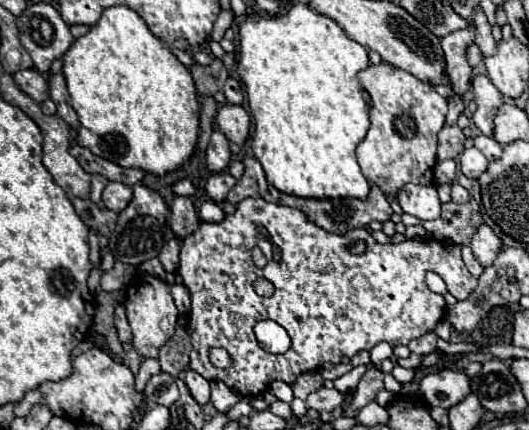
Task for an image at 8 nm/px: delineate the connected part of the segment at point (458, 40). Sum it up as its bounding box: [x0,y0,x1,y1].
[441,27,475,97]

